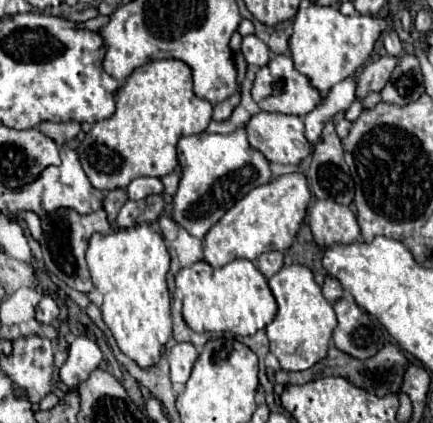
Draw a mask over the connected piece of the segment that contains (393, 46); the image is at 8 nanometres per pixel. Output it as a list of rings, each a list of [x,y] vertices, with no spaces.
[[[390,29],[386,35],[384,35],[384,47],[388,51],[388,55],[400,55],[402,53],[402,43],[398,39],[398,33],[394,29]]]

